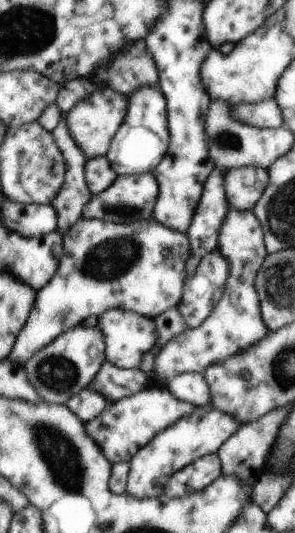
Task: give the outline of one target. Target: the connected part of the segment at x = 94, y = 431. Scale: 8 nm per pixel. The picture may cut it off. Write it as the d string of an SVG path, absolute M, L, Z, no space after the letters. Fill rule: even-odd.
M149 385L133 397L109 403L104 412L83 425L87 435L92 437L95 443L99 443L105 457L115 464L119 461L129 461L157 433L165 431L167 427L171 427L171 423L185 415L191 415L193 411L197 411L193 403L177 401L177 397L173 397L169 391L163 391L163 386Z

